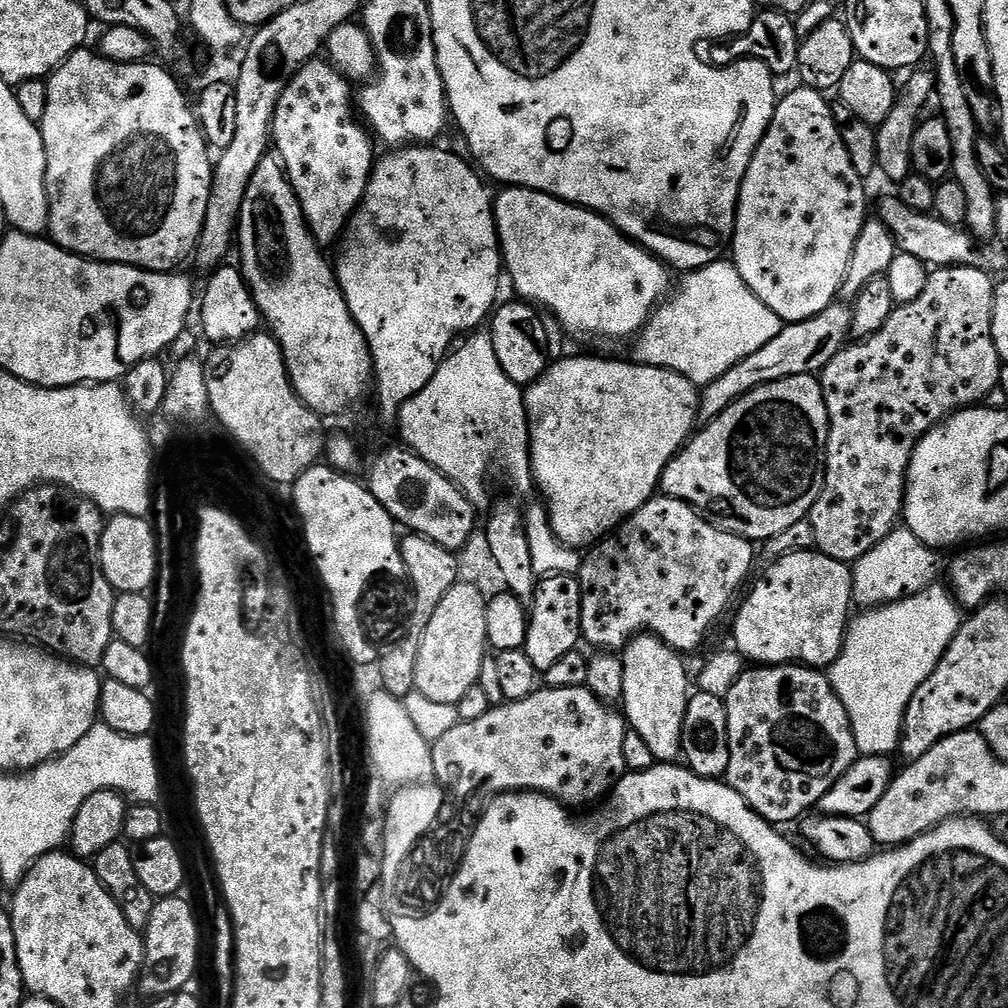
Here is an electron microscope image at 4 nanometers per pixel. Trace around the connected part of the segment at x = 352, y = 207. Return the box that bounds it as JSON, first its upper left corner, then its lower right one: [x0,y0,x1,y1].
[271,58,374,246]

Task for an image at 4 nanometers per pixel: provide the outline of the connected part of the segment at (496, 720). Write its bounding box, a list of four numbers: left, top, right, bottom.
[432,686,629,826]

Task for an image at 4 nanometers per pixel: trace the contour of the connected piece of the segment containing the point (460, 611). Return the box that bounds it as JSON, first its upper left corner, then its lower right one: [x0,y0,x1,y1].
[415,582,490,705]

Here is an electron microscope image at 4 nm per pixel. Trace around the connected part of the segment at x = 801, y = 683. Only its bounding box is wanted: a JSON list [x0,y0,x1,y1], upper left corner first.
[724,664,858,826]

